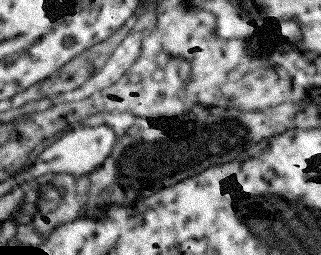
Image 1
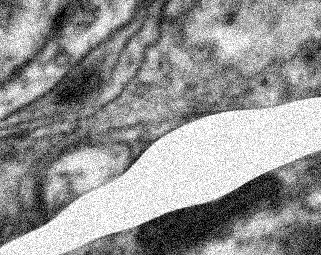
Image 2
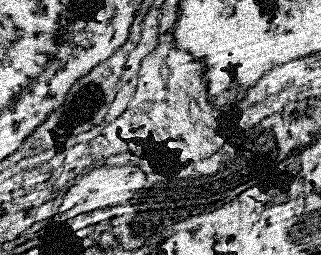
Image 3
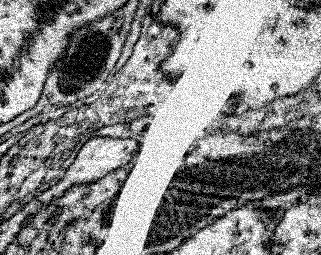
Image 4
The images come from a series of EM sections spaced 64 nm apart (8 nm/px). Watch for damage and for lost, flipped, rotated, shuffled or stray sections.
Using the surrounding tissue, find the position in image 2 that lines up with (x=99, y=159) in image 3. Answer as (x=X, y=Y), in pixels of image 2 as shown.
(x=85, y=141)

